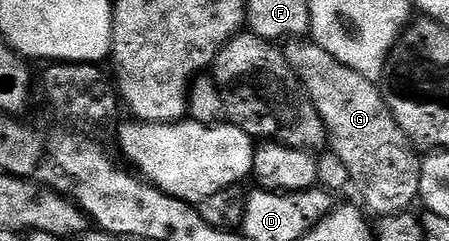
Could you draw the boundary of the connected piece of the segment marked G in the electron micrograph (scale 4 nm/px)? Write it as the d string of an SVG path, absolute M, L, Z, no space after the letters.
M290 41L285 44L284 54L286 60L290 62L290 67L298 75L298 82L301 83L302 90L308 93L312 105L316 105L316 113L320 113L320 117L326 126L326 134L328 136L329 146L332 148L332 153L336 157L340 157L340 161L344 161L344 165L347 166L351 184L353 184L355 188L358 186L358 191L362 194L363 201L361 200L361 202L365 204L371 212L374 210L376 213L375 216L378 217L383 215L399 215L402 211L411 210L411 208L415 206L413 203L416 203L416 200L419 198L418 190L420 189L420 177L422 176L422 159L414 144L410 142L410 138L404 133L404 129L400 129L400 125L396 121L394 114L390 112L390 106L386 104L386 96L383 88L379 86L375 80L356 73L356 69L348 69L348 65L336 61L336 57L332 57L332 53L328 53L328 49L324 49L319 43L313 41Z

